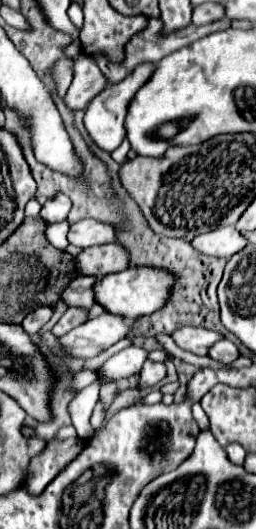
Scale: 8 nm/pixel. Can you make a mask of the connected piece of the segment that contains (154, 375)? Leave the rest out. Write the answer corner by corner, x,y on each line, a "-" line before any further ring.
145,362
143,370
139,374
139,384
137,388
151,388
159,384
165,378
165,364
163,362

